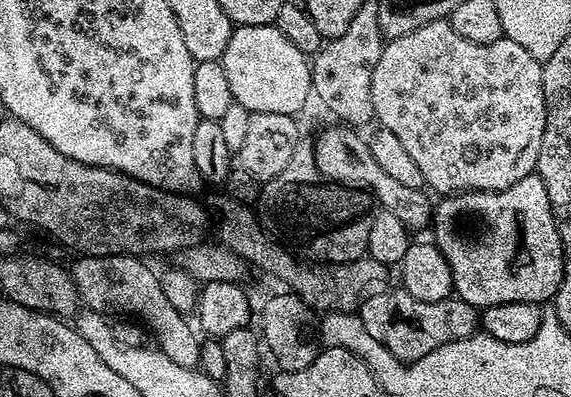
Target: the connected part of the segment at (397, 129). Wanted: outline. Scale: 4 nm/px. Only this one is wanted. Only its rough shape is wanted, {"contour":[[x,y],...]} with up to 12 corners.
{"contour":[[450,19],[387,40],[378,127],[432,193],[539,167],[543,65]]}

